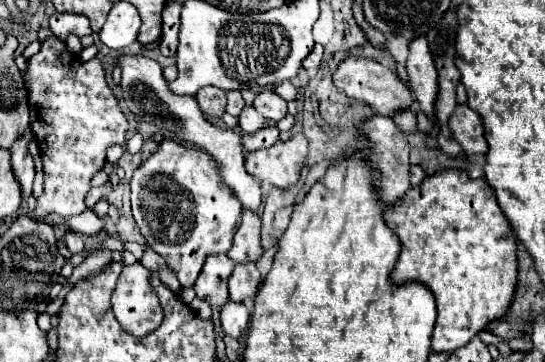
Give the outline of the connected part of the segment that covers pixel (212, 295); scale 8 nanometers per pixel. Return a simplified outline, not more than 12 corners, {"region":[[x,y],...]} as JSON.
{"region":[[209,255],[193,285],[197,297],[223,309],[235,263]]}

